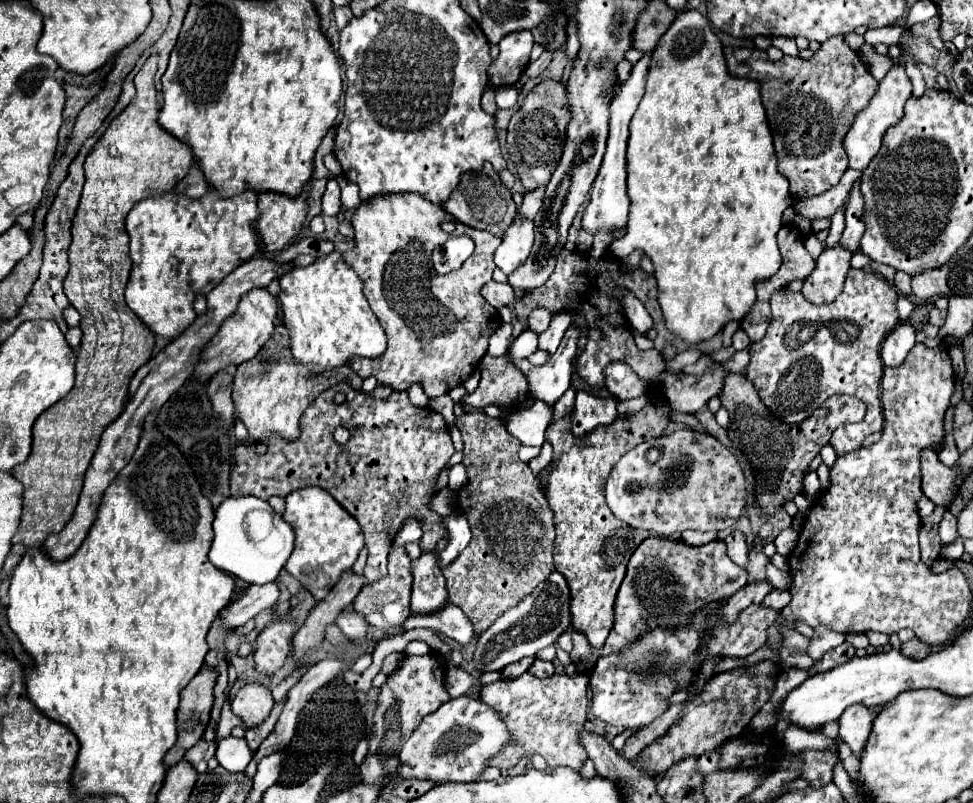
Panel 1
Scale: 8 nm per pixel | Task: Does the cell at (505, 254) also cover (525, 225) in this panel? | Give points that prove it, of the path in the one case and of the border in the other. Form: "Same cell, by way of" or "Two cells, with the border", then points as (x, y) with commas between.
Same cell, by way of (521, 242)

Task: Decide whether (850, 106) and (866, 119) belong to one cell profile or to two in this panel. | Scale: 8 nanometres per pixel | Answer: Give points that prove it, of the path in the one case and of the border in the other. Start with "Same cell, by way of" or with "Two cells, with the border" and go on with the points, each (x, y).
Two cells, with the border (848, 169), (843, 140), (846, 133), (851, 129), (857, 114), (861, 110), (868, 108), (869, 102), (871, 102), (873, 96), (876, 96), (880, 81)

